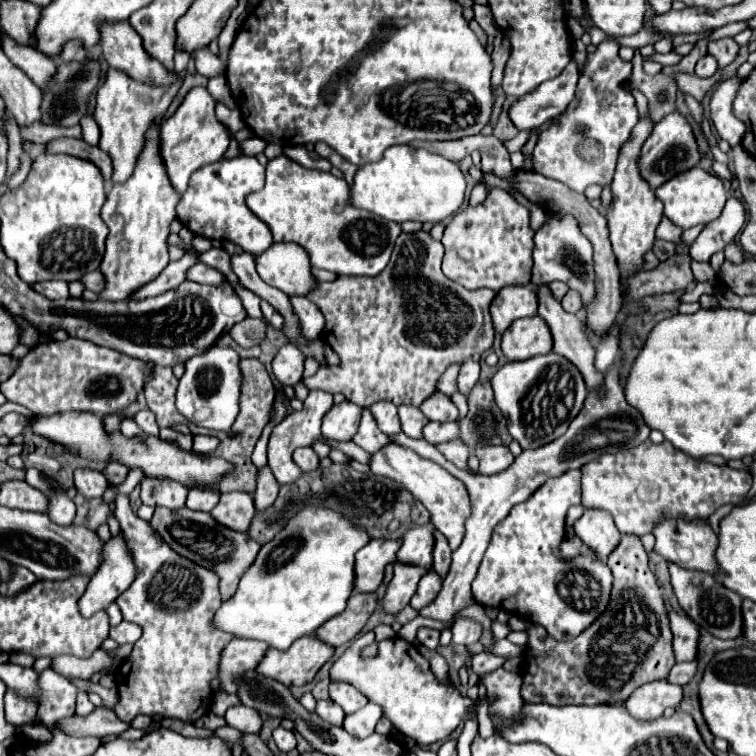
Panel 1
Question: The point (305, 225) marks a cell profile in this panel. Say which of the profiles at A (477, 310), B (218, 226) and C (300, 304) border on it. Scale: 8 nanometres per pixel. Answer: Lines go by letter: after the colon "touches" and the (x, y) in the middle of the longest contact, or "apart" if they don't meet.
A: touches (381, 270)
B: touches (254, 213)
C: apart

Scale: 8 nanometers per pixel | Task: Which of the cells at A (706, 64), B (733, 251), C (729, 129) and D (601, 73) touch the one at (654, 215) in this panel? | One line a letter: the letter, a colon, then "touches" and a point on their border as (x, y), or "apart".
A: apart
B: apart
C: apart
D: touches (619, 150)

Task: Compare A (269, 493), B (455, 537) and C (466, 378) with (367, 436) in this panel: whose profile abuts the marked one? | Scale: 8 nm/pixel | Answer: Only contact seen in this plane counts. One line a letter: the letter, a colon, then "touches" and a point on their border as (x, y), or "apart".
A: apart
B: touches (381, 447)
C: apart

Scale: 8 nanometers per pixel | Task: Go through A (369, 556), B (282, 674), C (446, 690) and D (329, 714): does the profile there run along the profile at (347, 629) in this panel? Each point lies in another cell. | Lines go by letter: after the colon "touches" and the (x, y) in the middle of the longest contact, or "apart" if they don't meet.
A: touches (365, 592)
B: touches (324, 641)
C: touches (351, 640)
D: apart

